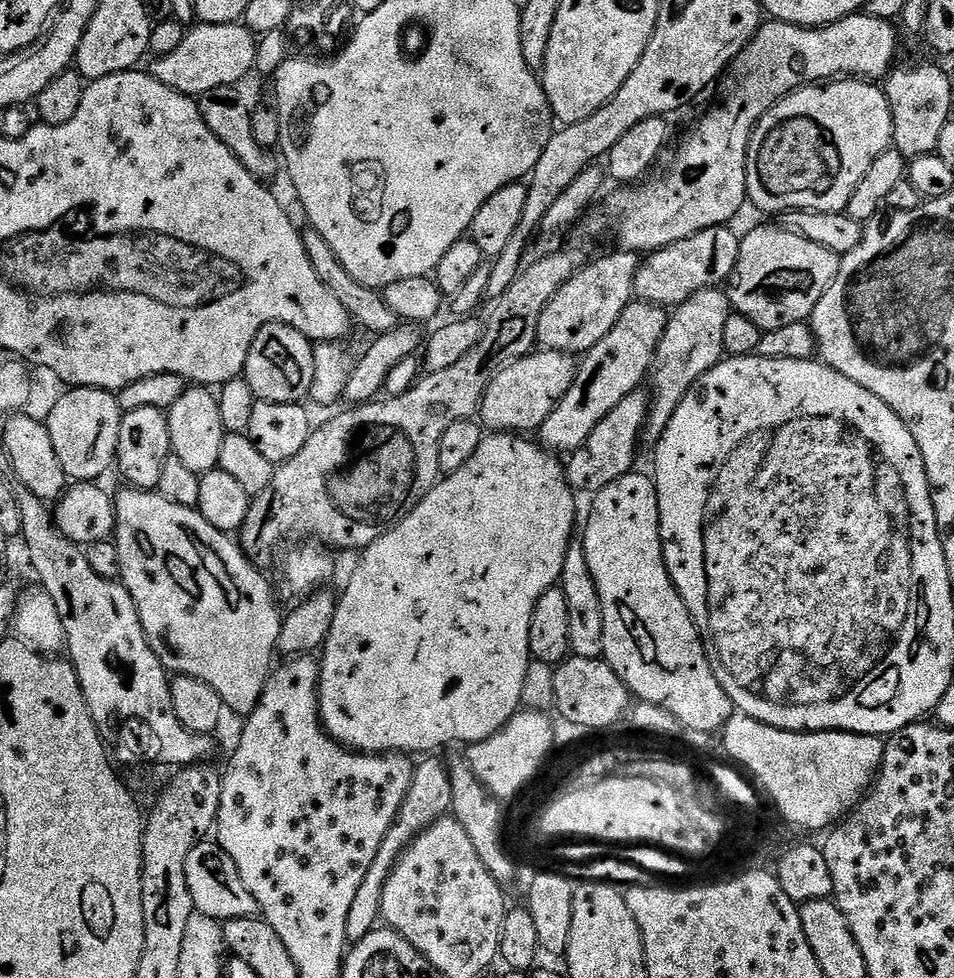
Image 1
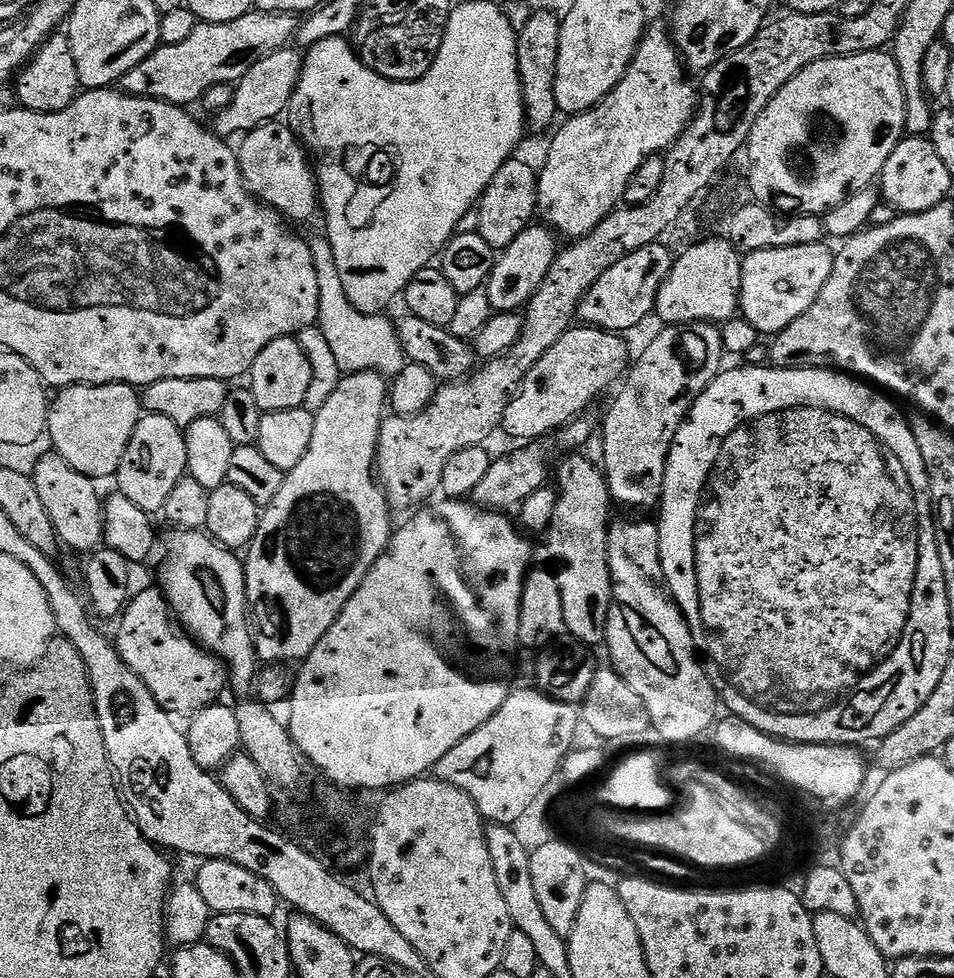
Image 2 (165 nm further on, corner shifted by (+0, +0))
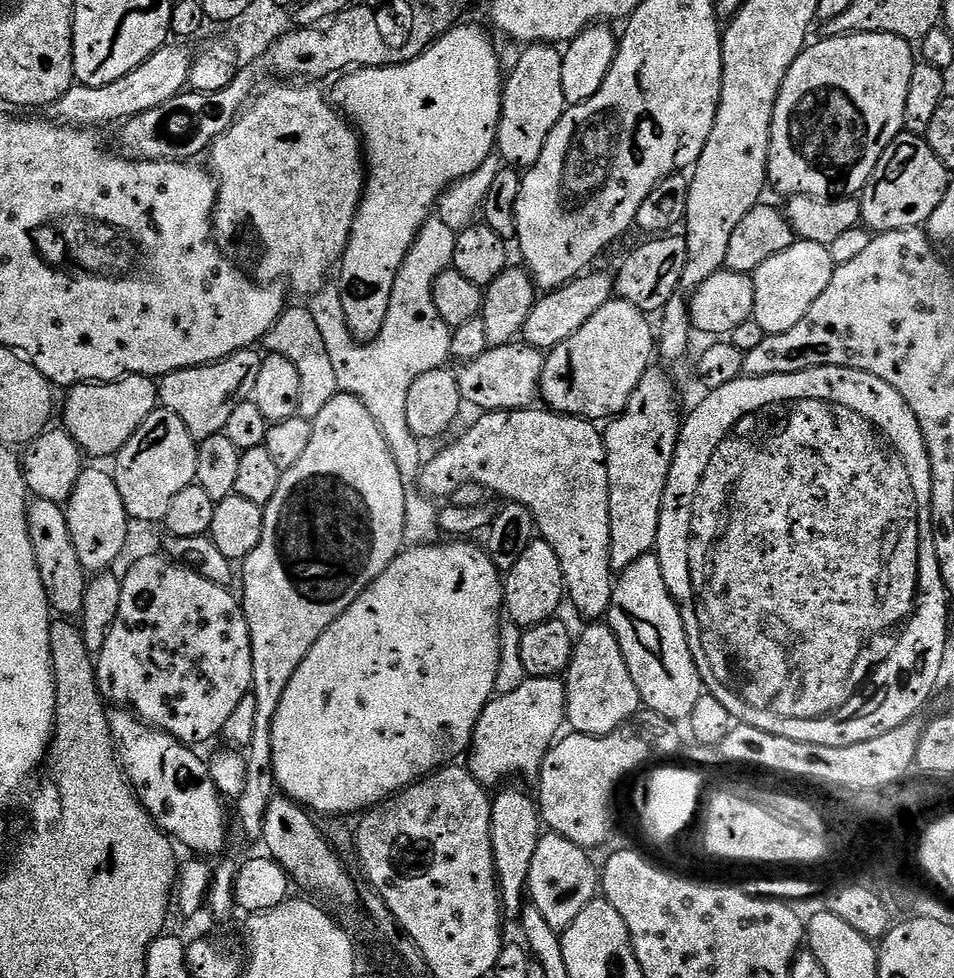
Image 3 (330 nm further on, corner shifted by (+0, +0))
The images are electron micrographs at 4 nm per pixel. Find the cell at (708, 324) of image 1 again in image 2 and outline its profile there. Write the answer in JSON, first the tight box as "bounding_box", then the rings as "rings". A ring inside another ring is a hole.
{"bounding_box":[602,324,726,509],"rings":[[[674,324],[661,327],[659,330],[661,332],[645,346],[644,353],[637,360],[635,357],[626,379],[619,385],[620,393],[613,398],[612,405],[604,416],[604,424],[602,420],[602,432],[604,428],[602,471],[605,480],[608,481],[608,492],[617,505],[625,504],[628,508],[655,509],[659,505],[660,495],[664,489],[666,462],[670,446],[674,442],[674,434],[678,434],[678,426],[682,426],[702,390],[706,390],[712,379],[720,375],[722,371],[720,363],[726,360],[717,325]]]}

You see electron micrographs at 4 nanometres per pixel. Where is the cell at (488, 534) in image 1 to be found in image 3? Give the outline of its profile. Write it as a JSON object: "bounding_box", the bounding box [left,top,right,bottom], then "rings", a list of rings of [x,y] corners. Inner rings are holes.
{"bounding_box":[272,542,504,818],"rings":[[[448,542],[452,544],[423,544],[420,548],[408,548],[390,562],[390,566],[328,627],[326,634],[310,646],[310,654],[302,658],[302,666],[294,670],[278,714],[274,714],[272,745],[274,746],[274,774],[279,791],[288,799],[313,813],[325,812],[332,818],[340,818],[343,812],[363,813],[365,810],[385,801],[417,780],[453,763],[460,751],[471,745],[472,731],[476,728],[482,710],[493,699],[498,678],[500,661],[500,625],[504,607],[504,581],[502,573],[494,566],[483,547],[475,548],[472,542]]]}

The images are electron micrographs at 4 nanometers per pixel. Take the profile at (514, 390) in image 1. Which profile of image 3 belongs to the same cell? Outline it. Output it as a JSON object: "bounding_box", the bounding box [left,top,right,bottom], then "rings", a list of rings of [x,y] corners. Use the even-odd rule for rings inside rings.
{"bounding_box":[539,300,658,422],"rings":[[[608,300],[578,334],[570,334],[566,342],[545,355],[539,399],[563,416],[581,416],[593,422],[619,416],[638,382],[654,364],[658,336],[653,321],[651,324],[648,320],[651,319],[630,302]]]}

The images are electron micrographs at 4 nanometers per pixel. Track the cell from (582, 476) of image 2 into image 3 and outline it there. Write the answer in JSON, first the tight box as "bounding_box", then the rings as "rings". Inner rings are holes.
{"bounding_box":[420,406,614,622],"rings":[[[533,406],[530,408],[518,408],[515,412],[484,412],[481,420],[469,430],[465,436],[460,436],[456,444],[444,448],[436,457],[429,459],[420,469],[420,491],[429,498],[451,497],[452,489],[458,484],[480,484],[489,493],[497,492],[501,501],[521,504],[530,510],[530,514],[536,523],[539,539],[545,540],[558,554],[558,562],[562,562],[562,578],[564,579],[564,590],[567,603],[576,607],[580,616],[585,616],[585,621],[600,622],[608,615],[608,608],[612,604],[612,590],[614,587],[614,573],[612,571],[612,555],[610,546],[610,490],[608,489],[608,463],[606,462],[606,450],[604,449],[604,438],[601,429],[593,421],[583,420],[581,416],[563,416],[560,412],[553,412],[544,406]]]}

